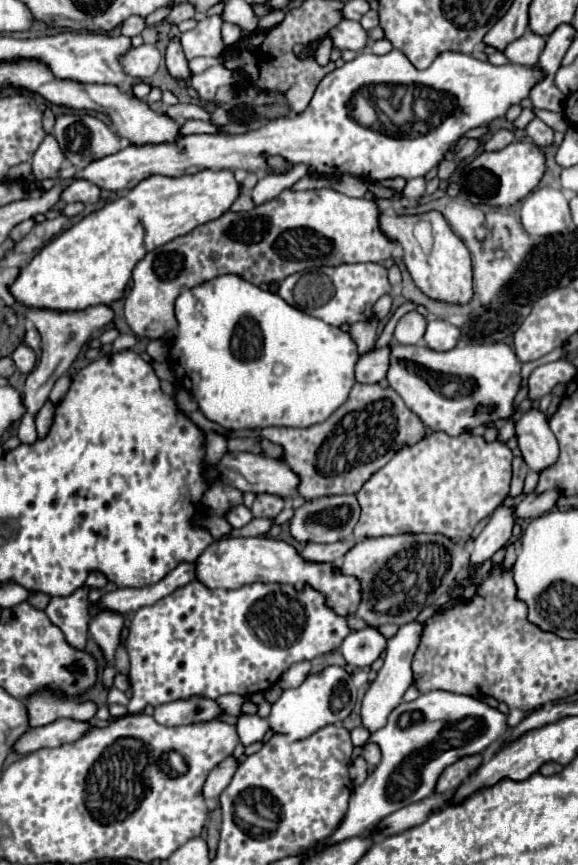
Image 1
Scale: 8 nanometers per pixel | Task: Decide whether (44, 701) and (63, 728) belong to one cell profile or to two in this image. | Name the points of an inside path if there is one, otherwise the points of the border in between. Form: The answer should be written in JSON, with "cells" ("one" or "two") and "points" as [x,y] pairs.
{"cells":"two","points":[[31,728],[43,727],[44,725],[49,725],[50,723],[52,723],[52,721],[57,721],[61,718],[79,719],[80,721],[90,721]]}

